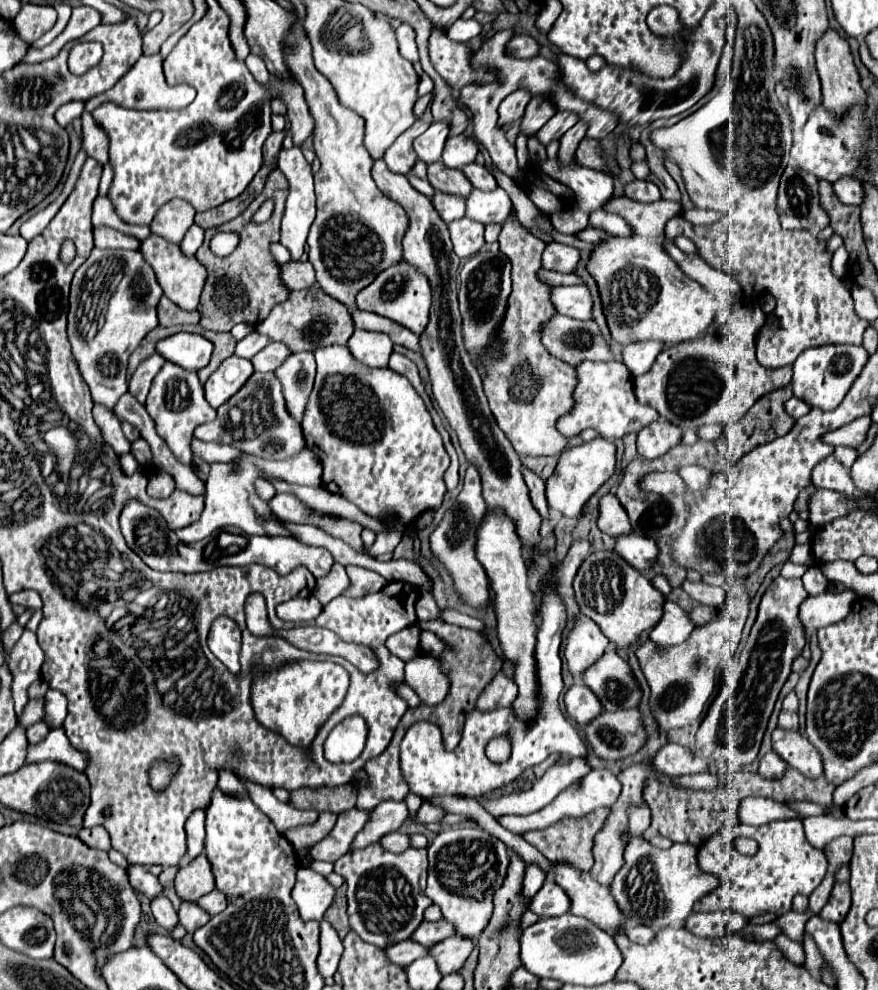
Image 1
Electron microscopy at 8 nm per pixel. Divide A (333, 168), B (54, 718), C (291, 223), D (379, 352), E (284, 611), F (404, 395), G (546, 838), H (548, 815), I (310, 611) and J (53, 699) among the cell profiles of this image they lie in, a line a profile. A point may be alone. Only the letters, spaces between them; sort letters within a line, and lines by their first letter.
A
B J
C
D
E I
F
G
H

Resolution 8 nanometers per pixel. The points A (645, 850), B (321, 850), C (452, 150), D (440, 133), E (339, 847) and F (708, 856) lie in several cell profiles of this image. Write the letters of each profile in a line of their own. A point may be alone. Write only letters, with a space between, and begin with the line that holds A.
A
B E
C
D
F

